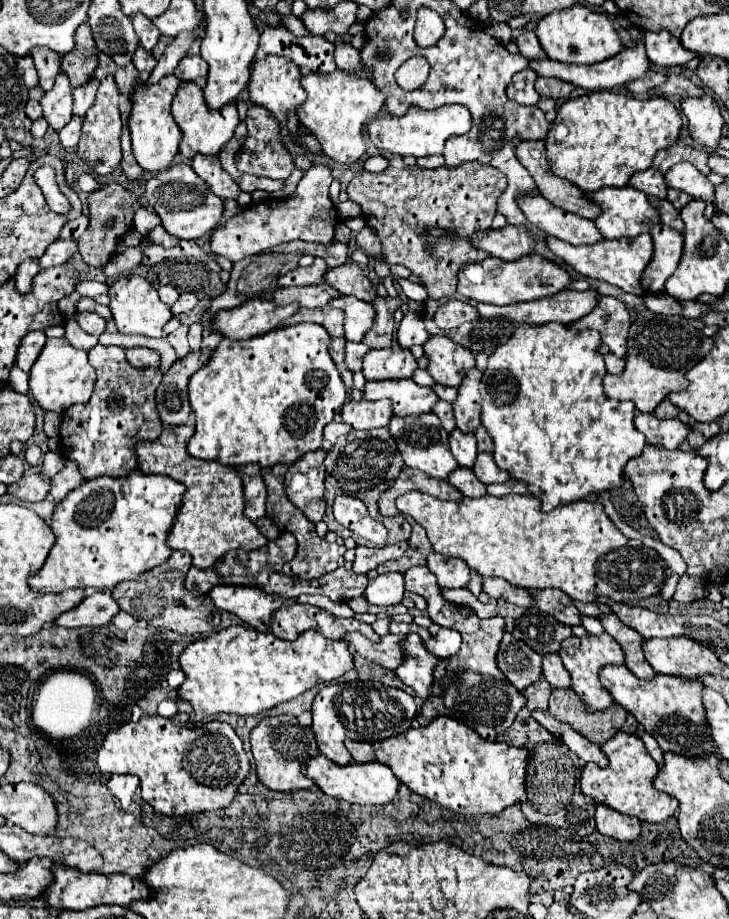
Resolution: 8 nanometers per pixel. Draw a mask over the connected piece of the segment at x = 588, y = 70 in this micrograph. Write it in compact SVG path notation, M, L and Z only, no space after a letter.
M635 26L629 28L629 33L635 37L635 48L633 50L621 50L619 54L615 54L613 58L607 58L607 62L597 62L591 66L575 66L575 64L561 64L555 60L529 60L529 66L539 74L539 76L553 76L553 78L561 78L565 82L571 82L575 86L581 86L585 90L613 90L617 86L625 86L631 80L643 78L649 70L651 70L651 60L647 58L645 46L643 46L643 34L641 30Z

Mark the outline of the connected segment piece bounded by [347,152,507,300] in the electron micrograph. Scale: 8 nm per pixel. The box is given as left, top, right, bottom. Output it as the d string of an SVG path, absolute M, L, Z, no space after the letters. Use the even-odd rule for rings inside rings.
M397 154L383 156L389 160L389 166L383 172L369 172L361 170L349 182L347 194L349 200L357 202L363 210L365 222L377 232L383 244L383 256L387 264L403 264L411 270L411 274L421 278L421 286L427 290L429 298L445 298L457 292L457 274L467 262L481 262L489 254L483 250L475 250L467 238L473 232L487 230L495 216L495 204L499 194L507 188L507 178L503 172L493 170L491 166L483 166L481 162L465 162L463 166L441 166L441 168L421 168L421 166L407 166L403 158Z

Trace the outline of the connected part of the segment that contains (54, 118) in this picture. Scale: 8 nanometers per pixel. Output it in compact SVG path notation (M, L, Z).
M61 72L57 76L55 86L43 94L41 98L41 106L43 106L43 118L49 122L49 126L59 132L71 118L71 104L73 104L73 96L71 96L71 84L69 78Z

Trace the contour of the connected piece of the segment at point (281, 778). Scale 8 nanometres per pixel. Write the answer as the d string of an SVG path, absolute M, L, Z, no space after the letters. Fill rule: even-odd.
M273 716L261 720L251 730L251 752L257 766L257 776L263 786L277 792L291 792L291 790L307 790L315 784L303 774L303 766L309 758L321 754L315 742L315 734L311 728L299 724L295 716Z

